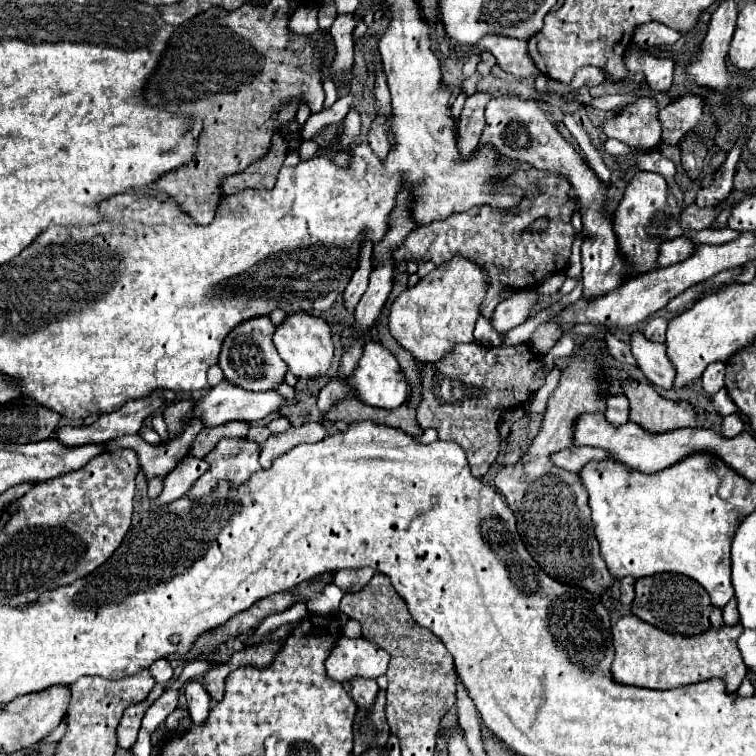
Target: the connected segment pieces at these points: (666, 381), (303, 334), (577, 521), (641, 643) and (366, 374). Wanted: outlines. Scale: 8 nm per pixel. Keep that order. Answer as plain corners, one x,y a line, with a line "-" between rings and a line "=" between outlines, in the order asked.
635,332
631,336
631,350
639,362
641,372
649,378
649,382
669,392
675,382
675,368
667,358
667,352
665,352
667,346
649,342
643,338
641,332
=
291,314
287,320
277,326
273,334
273,344
277,346
277,352
281,358
289,364
289,370
305,380
317,380
325,378
331,360
333,360
333,340
331,340
331,328
323,318
311,318
309,314
=
603,334
587,338
579,352
571,358
567,368
561,370
561,380
555,392
547,400
543,424
533,438
527,454
511,464
503,466
495,476
495,488
505,496
509,508
517,518
517,532
543,570
557,582
589,590
603,596
615,578
611,576
605,560
599,554
599,542
591,522
591,510
587,504
587,490
579,474
557,468
551,462
551,454
573,446
573,428
581,414
603,412
605,406
605,338
=
623,616
611,628
611,634
615,646
611,676
615,682
621,684
651,690
669,690
687,684
687,680
721,678
725,682
727,694
733,694
749,674
737,648
741,626
725,626
723,630
707,630
707,634
701,634
697,638
681,638
657,630
655,626
643,622
641,618
=
367,342
365,344
357,372
353,374
353,382
355,382
355,388
357,388
357,398
361,402
367,402
369,406
391,410
391,408
401,406
407,400
409,382
407,382
405,374
401,372
395,356
379,342

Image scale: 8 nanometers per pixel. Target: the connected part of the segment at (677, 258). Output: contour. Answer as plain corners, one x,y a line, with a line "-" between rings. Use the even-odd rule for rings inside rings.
679,236
671,242
663,242
663,250
659,250
659,268
683,262
685,258
691,256
691,252
695,252
695,248
697,244
687,236

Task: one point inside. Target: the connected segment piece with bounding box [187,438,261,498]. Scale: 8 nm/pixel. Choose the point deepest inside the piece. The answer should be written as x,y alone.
235,460

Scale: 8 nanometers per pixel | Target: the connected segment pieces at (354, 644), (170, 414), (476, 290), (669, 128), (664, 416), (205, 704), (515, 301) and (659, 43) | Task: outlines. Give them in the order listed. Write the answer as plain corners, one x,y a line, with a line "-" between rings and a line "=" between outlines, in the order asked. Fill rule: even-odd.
341,636
331,656
327,658
327,674
347,684
351,678
379,678
387,672
389,654
367,638
345,638
=
181,400
175,402
171,406
167,406
163,410
163,418
167,422
167,432
169,432
169,440
177,438
183,430
179,430
179,418
183,418
183,414
187,414
187,410
191,410
191,400
=
453,258
419,280
415,288
405,290
391,306
391,336
413,354
417,362
439,362
455,344
473,342
473,328
479,318
479,304
487,290
485,270
465,258
=
683,96
673,104
667,104
659,112
661,120
661,144
659,146
675,146
699,120
703,118
703,102
697,96
=
627,380
623,394
629,398
629,420
651,432
669,432
695,426
695,410
689,402
673,402
659,396
651,384
=
195,680
187,682
185,698
187,698
187,710
189,710
193,724
195,726
205,724
205,720
209,718
209,710
211,710
211,696
203,688
203,684
199,684
=
521,290
521,292
515,292
511,298
503,300
497,306
497,310
495,310
493,318
491,318
491,324
501,334
503,332
509,332
511,328
523,324
529,318
529,314
531,314
533,306
537,304
537,300
539,300
537,290
=
643,24
639,26
633,34
633,44
637,44
639,48
649,50
649,48
663,48
663,46
671,46
679,40
679,32
663,26
663,24

